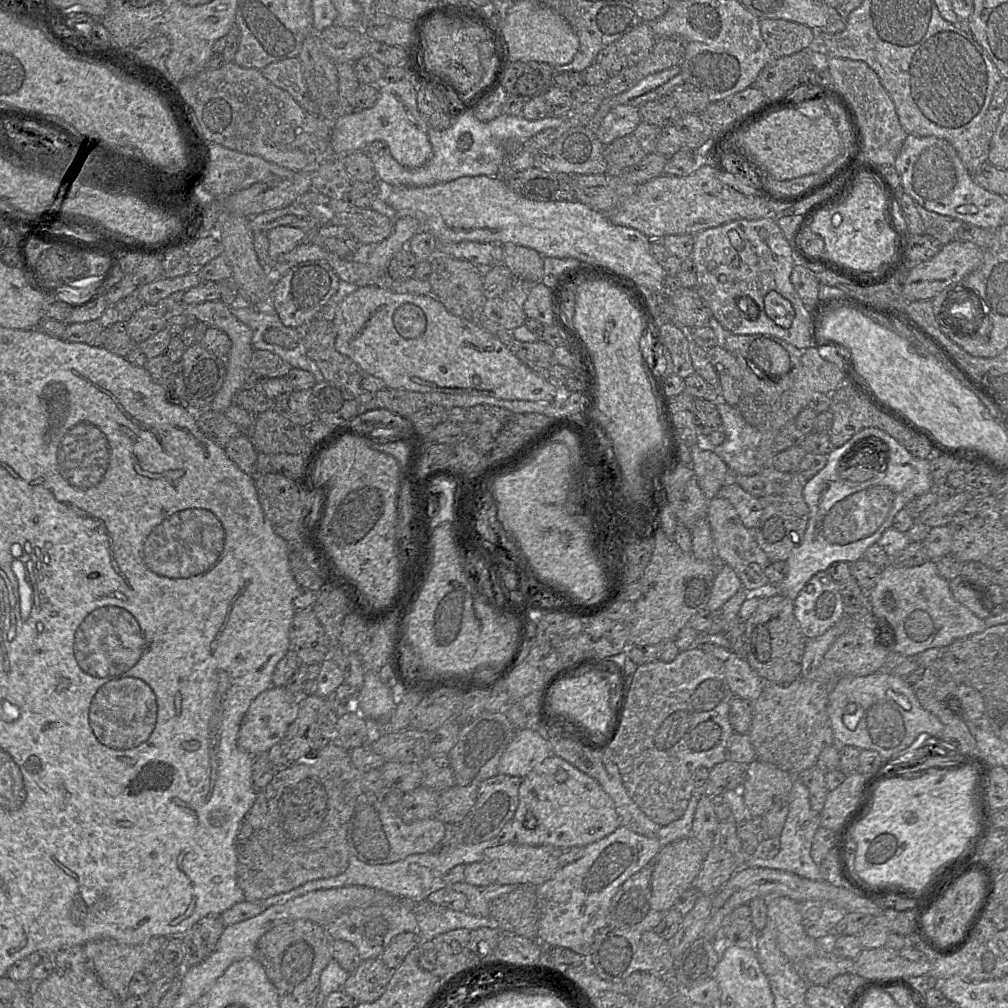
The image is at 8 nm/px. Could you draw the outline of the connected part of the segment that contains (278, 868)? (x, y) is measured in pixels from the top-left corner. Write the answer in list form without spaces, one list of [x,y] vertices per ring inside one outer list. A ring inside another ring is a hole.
[[[333,743],[326,745],[316,753],[307,754],[308,759],[301,763],[277,768],[271,781],[261,790],[257,790],[256,799],[245,814],[235,839],[237,857],[236,877],[237,883],[242,890],[245,900],[249,902],[263,901],[268,897],[286,893],[306,882],[331,878],[342,874],[348,867],[350,850],[347,843],[347,831],[349,821],[353,815],[357,798],[364,792],[362,787],[363,772],[358,770],[351,761],[350,751]]]

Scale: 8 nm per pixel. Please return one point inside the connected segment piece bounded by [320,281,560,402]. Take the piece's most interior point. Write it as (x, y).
(412, 342)

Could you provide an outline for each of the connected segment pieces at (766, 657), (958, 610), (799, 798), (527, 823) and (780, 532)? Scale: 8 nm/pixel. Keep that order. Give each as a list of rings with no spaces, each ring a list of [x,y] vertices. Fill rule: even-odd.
[[[775,594],[760,598],[760,604],[745,621],[748,654],[746,660],[766,682],[789,685],[801,676],[802,657],[807,644],[798,620],[794,615],[793,600]]]
[[[926,561],[914,567],[885,566],[875,585],[867,590],[867,606],[882,630],[882,641],[890,644],[890,651],[906,657],[916,657],[934,647],[947,647],[957,639],[980,633],[987,627],[985,621],[959,603],[950,591],[949,582],[938,573],[935,561]]]
[[[794,776],[794,783],[789,794],[788,814],[779,835],[780,850],[778,854],[772,859],[762,859],[756,855],[747,857],[745,866],[785,871],[811,881],[822,880],[819,865],[811,857],[813,838],[819,827],[820,814],[811,808],[809,790]]]
[[[550,755],[522,778],[518,799],[513,817],[517,844],[586,847],[621,826],[613,801],[599,783],[556,755]]]
[[[771,466],[762,471],[764,490],[759,497],[763,513],[757,526],[753,529],[755,539],[770,561],[787,561],[791,552],[803,541],[808,526],[809,508],[803,497],[804,483],[797,472],[780,472]]]

